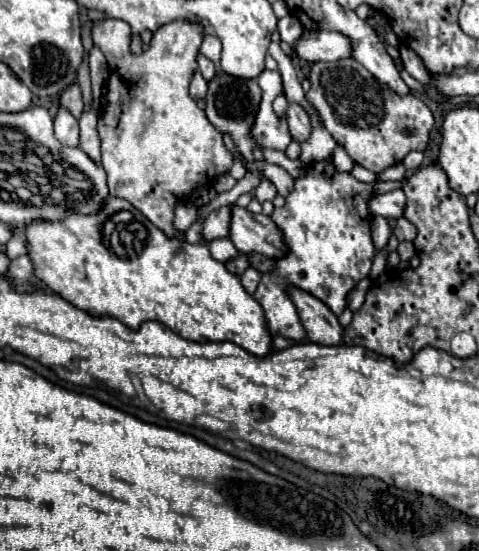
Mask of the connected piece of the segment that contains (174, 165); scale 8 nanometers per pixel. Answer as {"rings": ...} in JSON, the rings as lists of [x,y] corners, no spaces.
{"rings":[[[104,19],[92,25],[92,41],[102,49],[112,69],[108,105],[98,121],[108,189],[130,201],[170,237],[176,203],[232,167],[232,155],[222,143],[222,133],[188,95],[190,79],[198,69],[202,39],[204,27],[198,21],[176,19],[154,33],[148,51],[132,55],[128,23]]]}

